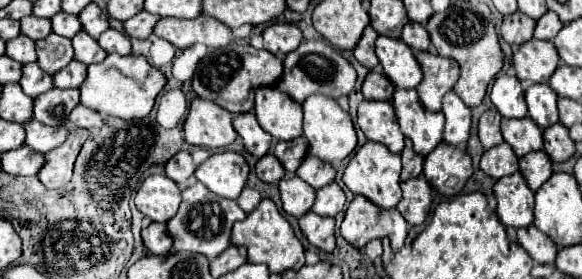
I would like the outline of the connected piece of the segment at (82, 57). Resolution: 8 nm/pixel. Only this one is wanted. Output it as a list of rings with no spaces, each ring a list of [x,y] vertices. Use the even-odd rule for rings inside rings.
[[[83,30],[75,34],[73,38],[73,50],[75,50],[75,60],[81,64],[93,64],[93,62],[103,62],[103,58],[107,56],[99,46],[97,40],[89,38]]]

